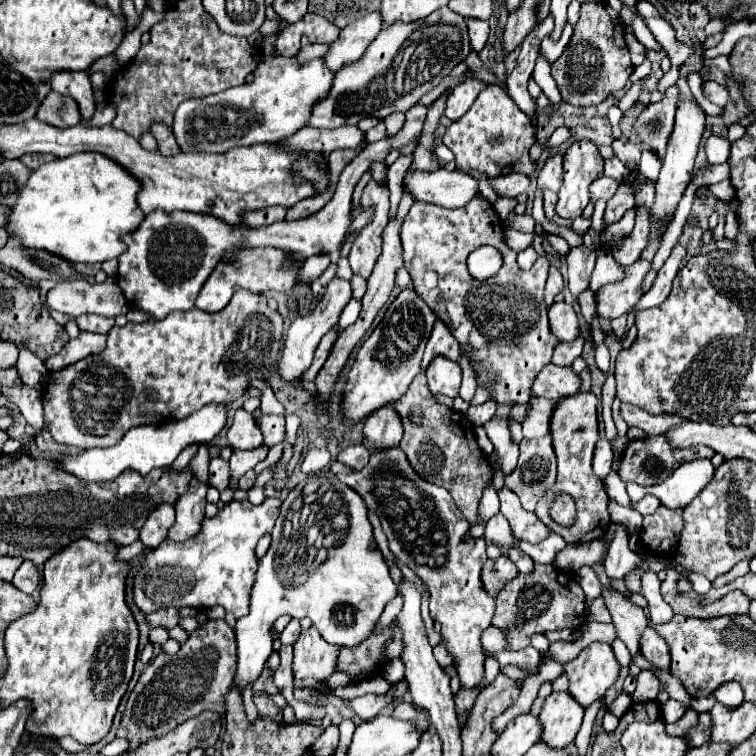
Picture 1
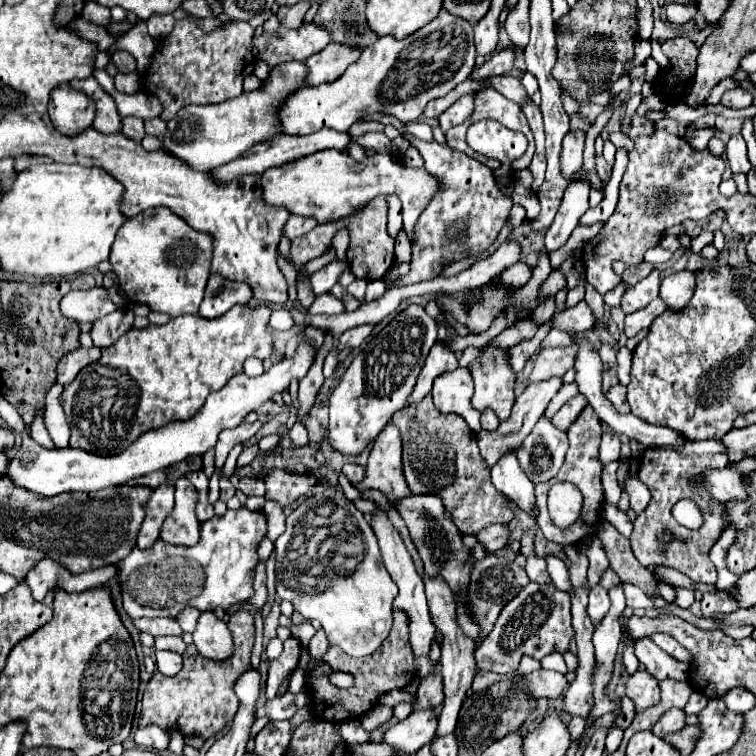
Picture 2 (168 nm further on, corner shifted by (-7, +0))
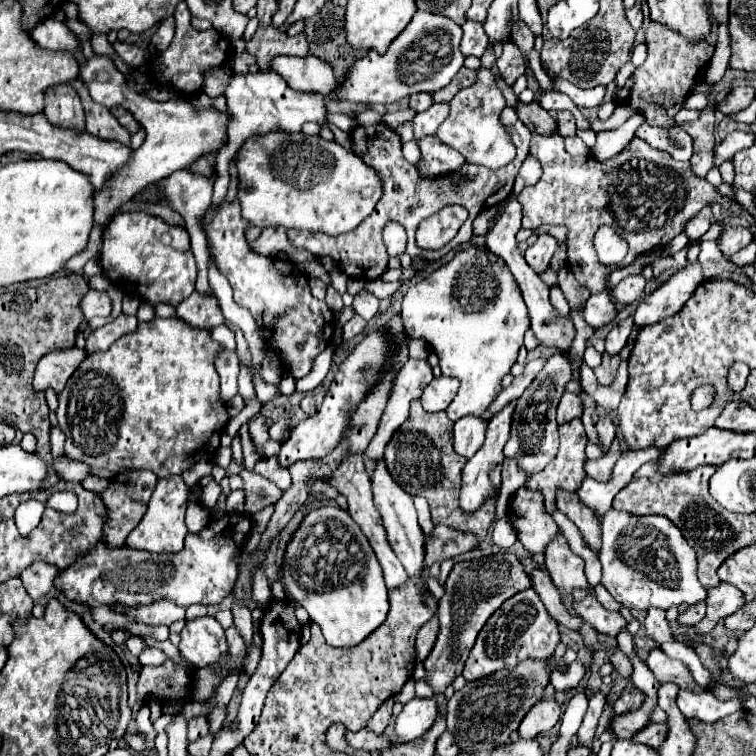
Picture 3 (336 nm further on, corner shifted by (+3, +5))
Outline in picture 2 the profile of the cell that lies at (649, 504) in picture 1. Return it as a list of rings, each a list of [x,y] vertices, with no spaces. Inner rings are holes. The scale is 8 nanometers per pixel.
[[[628,475],[628,477],[624,479],[624,483],[622,483],[622,489],[628,493],[630,503],[632,503],[632,509],[634,509],[636,513],[640,513],[642,509],[646,509],[648,501],[650,501],[650,491],[648,491],[646,485],[642,485],[636,477],[630,477],[630,475]]]

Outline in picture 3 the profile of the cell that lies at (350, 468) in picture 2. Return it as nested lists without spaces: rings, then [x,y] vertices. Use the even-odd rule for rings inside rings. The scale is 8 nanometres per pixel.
[[[356,454],[356,456],[346,456],[340,464],[340,468],[336,472],[332,472],[330,480],[328,480],[334,488],[338,488],[340,494],[344,494],[348,498],[348,514],[352,516],[352,520],[362,528],[362,532],[366,534],[370,546],[374,548],[376,552],[376,558],[384,570],[384,580],[386,580],[386,586],[388,590],[394,590],[394,588],[400,588],[406,584],[408,576],[406,576],[406,570],[402,568],[400,560],[394,556],[392,548],[390,548],[390,542],[388,542],[388,534],[386,534],[386,528],[382,524],[382,516],[380,512],[376,510],[374,506],[374,500],[372,500],[372,490],[370,490],[370,476],[366,474],[366,468],[364,468],[364,462],[362,462],[362,456]]]

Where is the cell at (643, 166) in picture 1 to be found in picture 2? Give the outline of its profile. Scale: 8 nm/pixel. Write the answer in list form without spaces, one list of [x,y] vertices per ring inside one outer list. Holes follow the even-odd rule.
[[[615,131],[610,134],[610,140],[617,149],[625,148],[631,151],[634,148],[634,142],[621,131]]]

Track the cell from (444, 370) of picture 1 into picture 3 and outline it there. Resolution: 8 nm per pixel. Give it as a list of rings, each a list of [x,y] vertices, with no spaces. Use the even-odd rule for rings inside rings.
[[[440,376],[434,378],[422,392],[422,404],[426,412],[440,412],[446,410],[450,400],[454,400],[456,392],[460,388],[460,382],[454,376]]]

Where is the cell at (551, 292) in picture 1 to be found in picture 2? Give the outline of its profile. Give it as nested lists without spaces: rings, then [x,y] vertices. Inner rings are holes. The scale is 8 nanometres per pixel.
[[[550,295],[546,301],[542,301],[542,303],[532,311],[532,319],[534,319],[538,325],[542,325],[546,319],[552,317],[552,313],[554,313],[554,297]]]

